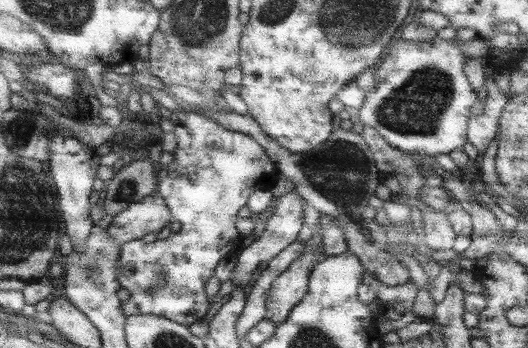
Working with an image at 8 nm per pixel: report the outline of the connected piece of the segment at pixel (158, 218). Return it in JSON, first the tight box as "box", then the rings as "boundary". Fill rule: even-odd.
{"box":[108,192,172,248],"boundary":[[[154,192],[152,196],[146,196],[142,202],[132,204],[124,212],[120,212],[108,232],[114,238],[114,244],[122,248],[124,244],[130,244],[134,240],[142,240],[146,234],[158,234],[164,226],[172,224],[172,208],[166,202],[166,198],[160,192]]]}

